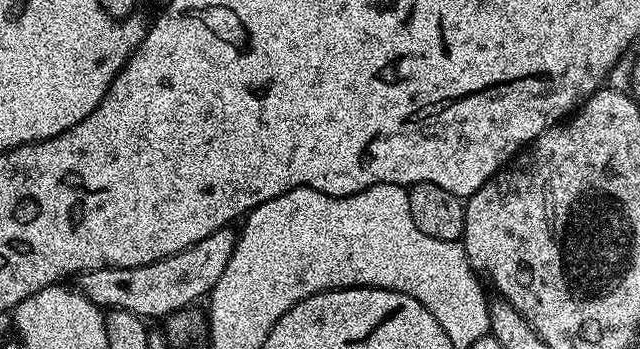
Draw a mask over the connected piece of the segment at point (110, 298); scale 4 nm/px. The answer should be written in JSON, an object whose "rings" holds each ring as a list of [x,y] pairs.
{"rings":[[[228,225],[209,233],[209,237],[201,237],[201,241],[189,245],[189,249],[181,249],[181,253],[173,253],[149,265],[102,267],[96,271],[84,271],[78,276],[77,290],[100,309],[131,311],[147,321],[162,320],[195,305],[202,295],[203,298],[210,296],[213,285],[221,281],[225,265],[229,265],[229,257],[233,257],[236,238],[236,228]]]}

